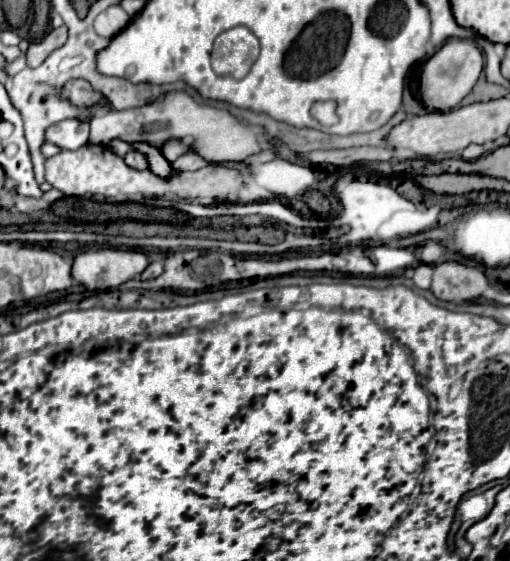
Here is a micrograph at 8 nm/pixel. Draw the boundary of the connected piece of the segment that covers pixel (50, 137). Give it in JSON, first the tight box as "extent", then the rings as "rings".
{"extent":[46,120,90,150],"rings":[[[64,120],[48,128],[46,140],[64,150],[78,150],[84,144],[88,144],[88,134],[90,134],[88,124],[78,124],[78,120]]]}

